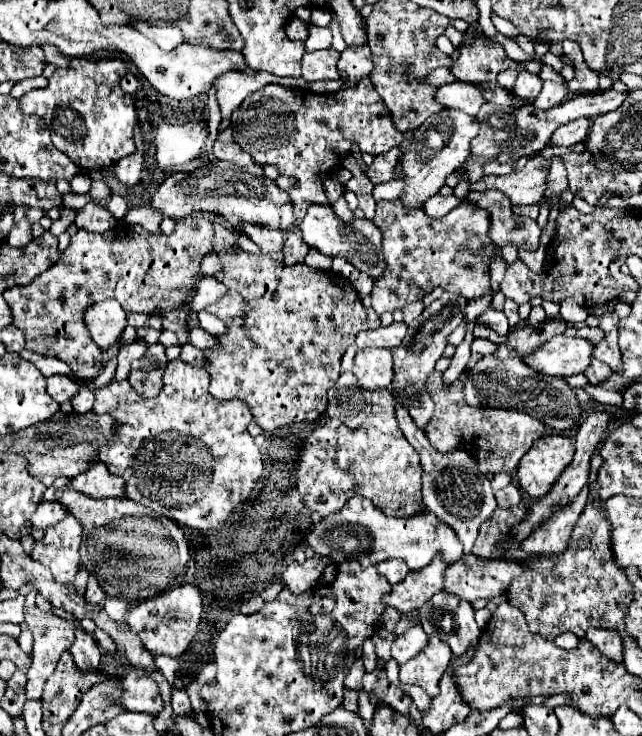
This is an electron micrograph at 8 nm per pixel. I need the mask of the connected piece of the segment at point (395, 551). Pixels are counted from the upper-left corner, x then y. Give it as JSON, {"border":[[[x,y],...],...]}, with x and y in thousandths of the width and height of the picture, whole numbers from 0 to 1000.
{"border":[[[548,675],[536,692],[483,713],[474,721],[474,735],[489,746],[492,754],[511,754],[511,760],[520,765],[558,760],[564,770],[586,768],[601,760],[626,760],[642,776],[648,776],[664,770],[679,751],[692,751],[692,760],[701,765],[720,754],[710,724],[695,711],[685,711],[670,694],[642,702],[604,702],[567,675]]]}

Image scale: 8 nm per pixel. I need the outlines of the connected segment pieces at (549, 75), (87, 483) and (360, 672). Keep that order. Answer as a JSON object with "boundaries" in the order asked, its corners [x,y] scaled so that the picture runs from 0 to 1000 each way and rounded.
{"boundaries":[[[[844,88],[841,105],[847,110],[847,118],[844,118],[838,135],[832,137],[832,145],[841,145],[841,148],[850,151],[857,145],[872,143],[882,135],[885,121],[882,121],[879,105],[869,96],[863,96],[857,88]]],[[[150,626],[134,643],[109,651],[112,662],[137,675],[193,675],[193,651],[171,645],[165,632]]],[[[558,895],[551,904],[548,904],[548,909],[545,909],[545,914],[539,917],[539,933],[542,936],[551,936],[551,939],[558,939],[561,936],[561,928],[564,928],[564,920],[567,920],[567,904],[564,904],[564,895]]]]}

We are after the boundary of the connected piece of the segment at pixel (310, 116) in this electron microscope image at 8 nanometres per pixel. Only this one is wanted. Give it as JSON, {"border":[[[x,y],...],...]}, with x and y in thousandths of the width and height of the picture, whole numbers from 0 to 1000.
{"border":[[[564,107],[555,118],[533,121],[533,126],[505,129],[470,118],[452,121],[417,115],[380,135],[380,140],[361,154],[358,173],[364,178],[364,192],[389,208],[399,224],[421,221],[436,238],[461,243],[461,254],[449,257],[461,298],[474,298],[486,276],[514,279],[502,249],[533,230],[533,216],[548,205],[551,194],[561,208],[592,211],[626,197],[629,189],[614,173],[614,162],[576,107]]]}

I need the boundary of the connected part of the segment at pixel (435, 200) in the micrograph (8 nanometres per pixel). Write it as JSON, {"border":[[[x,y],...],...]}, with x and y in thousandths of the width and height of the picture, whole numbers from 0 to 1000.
{"border":[[[676,265],[673,270],[667,270],[667,276],[660,276],[660,287],[667,289],[667,295],[682,298],[682,295],[698,292],[698,289],[713,279],[713,276],[717,276],[717,273],[713,273],[707,265],[701,265],[701,268]]]}

